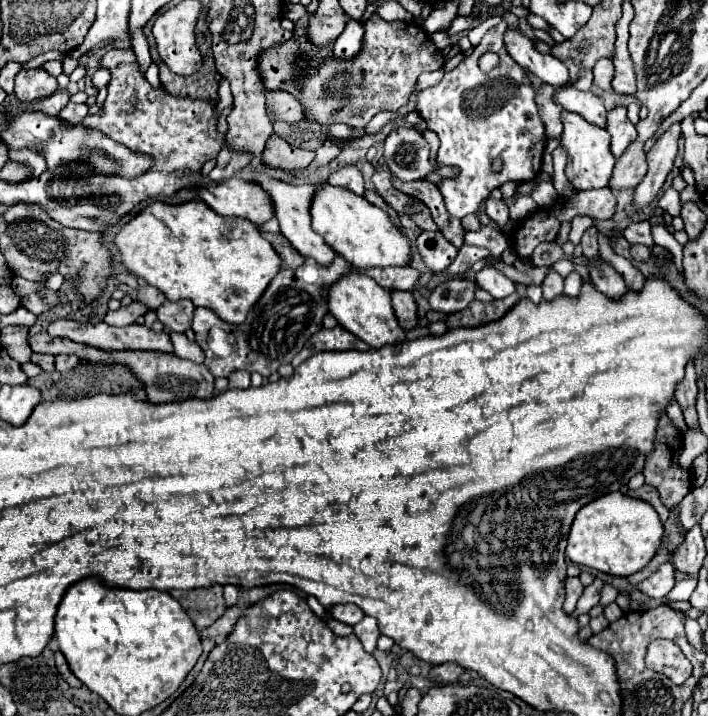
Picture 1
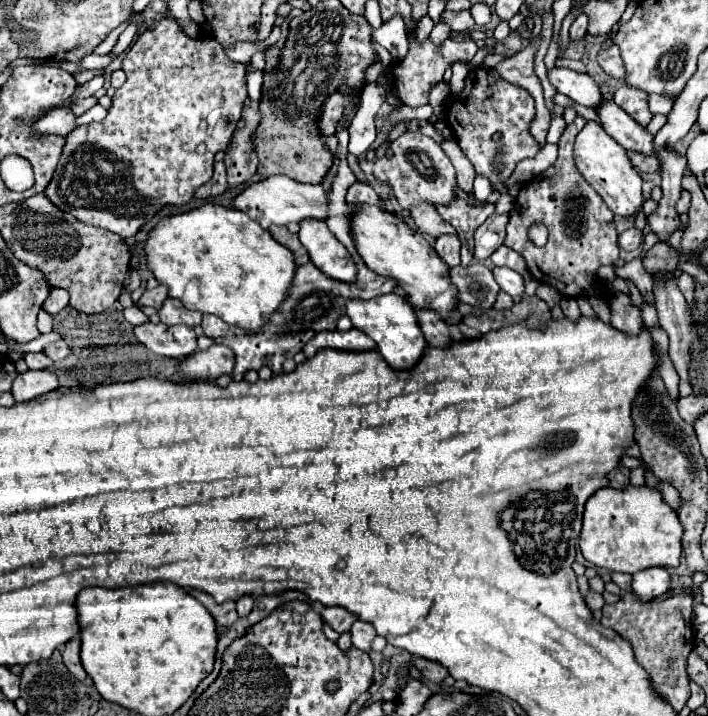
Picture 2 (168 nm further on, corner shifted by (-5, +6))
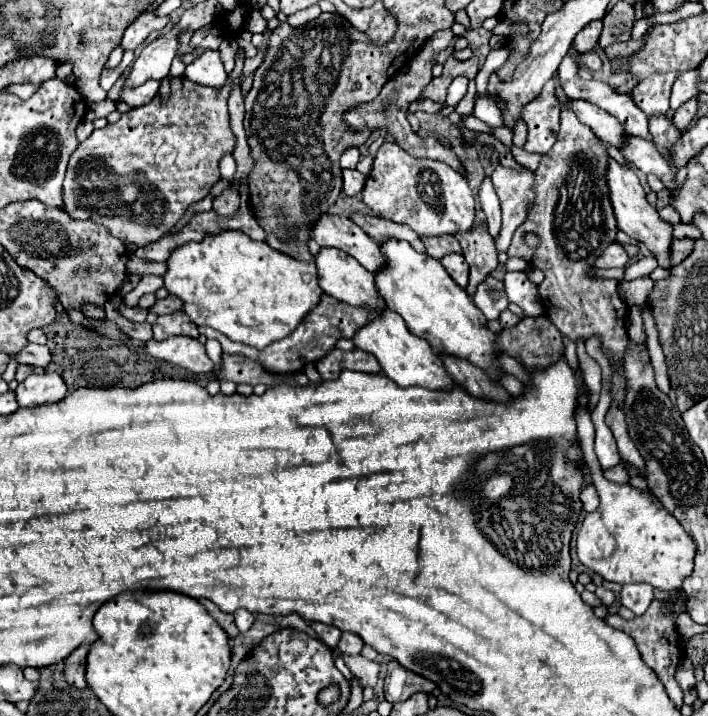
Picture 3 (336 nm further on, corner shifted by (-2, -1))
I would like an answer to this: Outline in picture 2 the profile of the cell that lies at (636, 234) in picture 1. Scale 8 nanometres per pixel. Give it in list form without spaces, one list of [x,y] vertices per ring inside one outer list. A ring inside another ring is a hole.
[[[630,227],[622,233],[622,237],[618,235],[618,245],[626,251],[632,251],[632,249],[638,249],[642,245],[642,239],[644,239],[644,233],[642,229],[636,229],[636,227]]]

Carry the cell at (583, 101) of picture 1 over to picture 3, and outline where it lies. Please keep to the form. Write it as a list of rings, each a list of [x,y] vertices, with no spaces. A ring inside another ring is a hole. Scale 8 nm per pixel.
[[[629,136],[621,152],[623,152],[625,160],[631,166],[635,166],[637,170],[641,170],[645,174],[659,176],[667,190],[677,188],[677,180],[675,180],[675,176],[671,176],[671,168],[667,164],[665,156],[655,148],[653,142],[647,142],[637,136]]]

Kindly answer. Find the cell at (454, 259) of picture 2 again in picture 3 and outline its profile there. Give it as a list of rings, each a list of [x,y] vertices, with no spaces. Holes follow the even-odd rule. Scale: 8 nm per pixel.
[[[459,254],[443,256],[443,258],[441,258],[441,264],[445,266],[447,274],[449,274],[461,288],[467,288],[467,284],[469,284],[469,266],[467,266],[467,262],[465,262],[463,256],[459,256]]]

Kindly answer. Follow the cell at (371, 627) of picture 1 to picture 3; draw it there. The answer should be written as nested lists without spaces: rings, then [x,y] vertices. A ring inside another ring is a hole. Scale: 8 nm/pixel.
[[[343,632],[343,634],[341,634],[339,646],[337,646],[337,650],[339,650],[341,654],[357,656],[357,654],[361,652],[361,648],[363,648],[363,640],[359,640],[357,634],[353,634],[353,632]]]

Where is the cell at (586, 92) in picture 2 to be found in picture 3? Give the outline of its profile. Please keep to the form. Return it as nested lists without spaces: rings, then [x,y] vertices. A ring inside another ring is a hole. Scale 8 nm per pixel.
[[[573,100],[571,106],[573,106],[573,112],[577,114],[577,118],[583,124],[587,124],[599,140],[603,140],[619,150],[623,148],[623,142],[627,140],[627,132],[619,124],[619,120],[615,120],[611,114],[603,112],[601,108],[597,108],[595,104],[589,104],[585,100]]]

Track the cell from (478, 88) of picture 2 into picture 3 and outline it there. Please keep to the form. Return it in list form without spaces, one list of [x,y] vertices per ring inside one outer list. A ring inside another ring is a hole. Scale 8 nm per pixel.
[[[549,80],[539,98],[523,108],[523,120],[529,130],[525,150],[529,152],[545,154],[555,144],[555,136],[559,132],[559,112],[561,112],[561,102],[555,94],[555,88],[557,82]]]

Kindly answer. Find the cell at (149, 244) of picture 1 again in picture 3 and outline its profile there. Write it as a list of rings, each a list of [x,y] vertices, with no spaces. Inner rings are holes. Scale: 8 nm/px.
[[[225,230],[217,236],[205,236],[199,244],[189,242],[175,248],[163,280],[165,288],[183,300],[185,314],[197,326],[211,326],[257,350],[289,336],[323,294],[315,262],[293,260],[237,230]]]

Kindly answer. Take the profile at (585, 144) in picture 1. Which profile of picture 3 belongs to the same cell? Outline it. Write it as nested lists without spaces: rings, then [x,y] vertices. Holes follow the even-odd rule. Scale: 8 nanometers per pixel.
[[[609,160],[609,170],[607,170],[607,184],[611,190],[611,202],[615,208],[615,218],[619,224],[619,230],[623,230],[627,236],[635,238],[637,242],[643,242],[649,252],[657,258],[659,266],[669,270],[671,264],[671,242],[673,242],[673,226],[669,222],[665,222],[657,210],[647,202],[645,198],[645,190],[639,184],[639,178],[635,174],[633,168],[625,168],[619,166],[615,160]]]

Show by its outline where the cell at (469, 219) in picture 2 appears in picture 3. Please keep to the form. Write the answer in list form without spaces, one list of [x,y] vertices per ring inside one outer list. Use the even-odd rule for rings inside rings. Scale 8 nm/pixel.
[[[473,226],[467,234],[457,234],[457,240],[463,248],[467,264],[471,266],[467,294],[473,296],[475,288],[487,278],[487,274],[491,274],[499,266],[497,248],[493,238],[487,234],[487,226]]]

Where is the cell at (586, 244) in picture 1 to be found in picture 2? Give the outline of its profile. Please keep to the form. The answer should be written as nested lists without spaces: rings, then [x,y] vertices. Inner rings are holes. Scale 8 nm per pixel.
[[[576,117],[572,125],[566,127],[566,131],[560,137],[560,151],[556,163],[540,173],[532,183],[534,187],[522,187],[514,209],[510,211],[510,221],[506,227],[506,245],[518,251],[526,263],[528,271],[534,279],[540,283],[556,287],[566,297],[586,297],[588,293],[604,293],[606,287],[598,287],[594,271],[600,265],[614,265],[618,261],[618,235],[612,225],[614,213],[608,209],[608,205],[598,197],[598,193],[584,181],[584,177],[578,173],[572,157],[572,145],[578,131],[584,127],[584,119]],[[532,223],[546,225],[550,237],[548,245],[536,247],[530,237],[528,229]]]

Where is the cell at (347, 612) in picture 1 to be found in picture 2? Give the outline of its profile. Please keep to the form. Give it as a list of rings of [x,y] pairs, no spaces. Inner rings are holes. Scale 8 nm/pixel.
[[[324,607],[320,611],[322,619],[336,631],[336,633],[344,633],[344,631],[350,631],[350,627],[354,625],[354,621],[358,617],[354,617],[354,613],[342,609],[342,607]]]

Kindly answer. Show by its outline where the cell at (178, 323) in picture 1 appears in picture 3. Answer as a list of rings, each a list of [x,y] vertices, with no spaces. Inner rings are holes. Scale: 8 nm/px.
[[[179,310],[173,314],[159,316],[153,324],[153,338],[155,340],[167,340],[169,336],[199,338],[199,328],[189,320],[189,316],[183,310]]]

